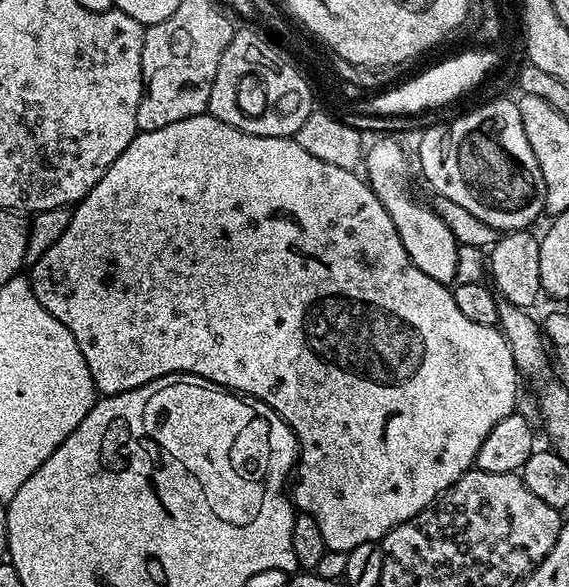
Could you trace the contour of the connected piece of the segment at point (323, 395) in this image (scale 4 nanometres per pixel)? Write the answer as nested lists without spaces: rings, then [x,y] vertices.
[[[208,112],[200,113],[197,117],[179,119],[179,123],[171,123],[171,127],[159,127],[159,131],[138,132],[133,142],[127,147],[127,151],[123,151],[123,155],[119,155],[119,159],[115,159],[115,163],[107,167],[103,179],[99,179],[99,183],[91,187],[89,194],[77,202],[70,212],[74,213],[70,215],[65,230],[58,235],[57,242],[34,263],[33,273],[28,274],[35,291],[35,299],[39,299],[39,303],[47,307],[47,311],[51,311],[51,315],[55,315],[55,319],[59,319],[59,323],[63,323],[63,327],[71,331],[71,335],[75,335],[75,343],[79,343],[79,351],[83,351],[83,359],[87,359],[87,367],[91,371],[91,379],[97,385],[98,394],[108,395],[131,391],[172,373],[193,373],[196,377],[202,377],[204,381],[220,388],[236,391],[253,398],[254,401],[262,401],[264,405],[271,406],[291,427],[291,431],[297,437],[299,456],[305,461],[305,465],[295,465],[295,473],[305,473],[305,481],[301,481],[301,489],[291,489],[291,500],[300,512],[311,515],[311,519],[319,523],[319,531],[323,531],[323,543],[326,550],[335,553],[350,553],[352,549],[363,543],[372,541],[380,543],[395,527],[407,523],[407,519],[419,515],[419,511],[432,505],[459,478],[474,468],[479,447],[483,445],[483,439],[487,439],[491,427],[495,427],[495,423],[500,423],[502,419],[507,419],[507,415],[511,415],[518,408],[519,374],[504,333],[497,325],[483,327],[479,323],[474,323],[472,319],[467,319],[467,315],[463,315],[463,311],[459,311],[459,306],[455,304],[452,288],[431,279],[431,275],[423,275],[423,271],[419,271],[419,267],[411,263],[407,251],[403,251],[399,231],[395,231],[395,223],[391,223],[391,215],[387,215],[383,203],[379,203],[368,180],[360,176],[357,178],[357,176],[358,174],[352,169],[331,167],[331,163],[323,163],[323,159],[315,159],[315,155],[303,151],[303,147],[299,147],[297,140],[292,137],[264,137],[244,133],[233,125],[223,123],[218,117]]]

